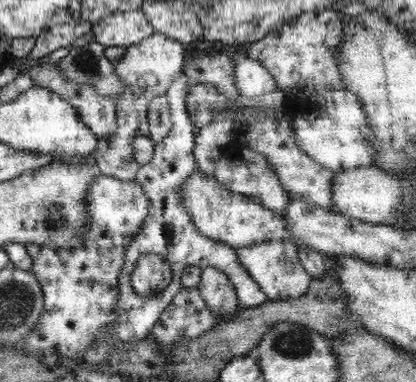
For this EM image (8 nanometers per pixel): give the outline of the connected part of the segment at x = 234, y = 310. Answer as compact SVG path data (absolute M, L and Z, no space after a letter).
M214 267L201 269L197 289L214 315L228 319L239 312L239 298L234 283L220 269Z

